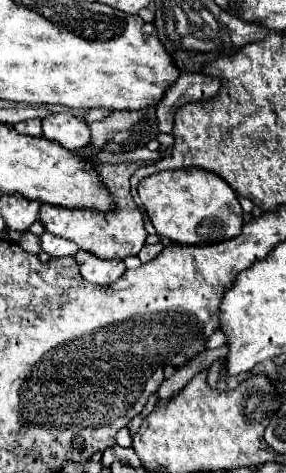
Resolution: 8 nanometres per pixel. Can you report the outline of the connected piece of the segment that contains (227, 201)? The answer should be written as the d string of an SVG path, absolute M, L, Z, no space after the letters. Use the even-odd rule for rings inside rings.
M204 168L162 170L140 180L138 196L160 236L178 244L216 244L230 240L242 230L242 206L236 192L214 172Z

